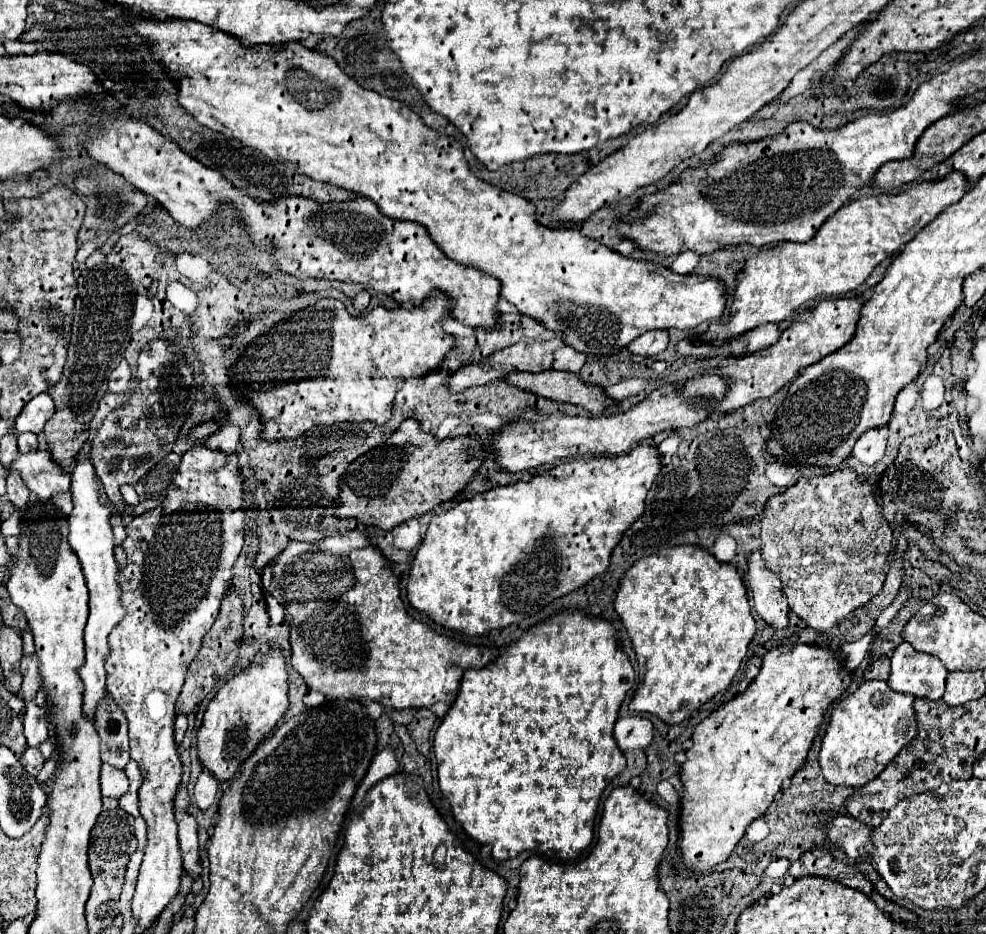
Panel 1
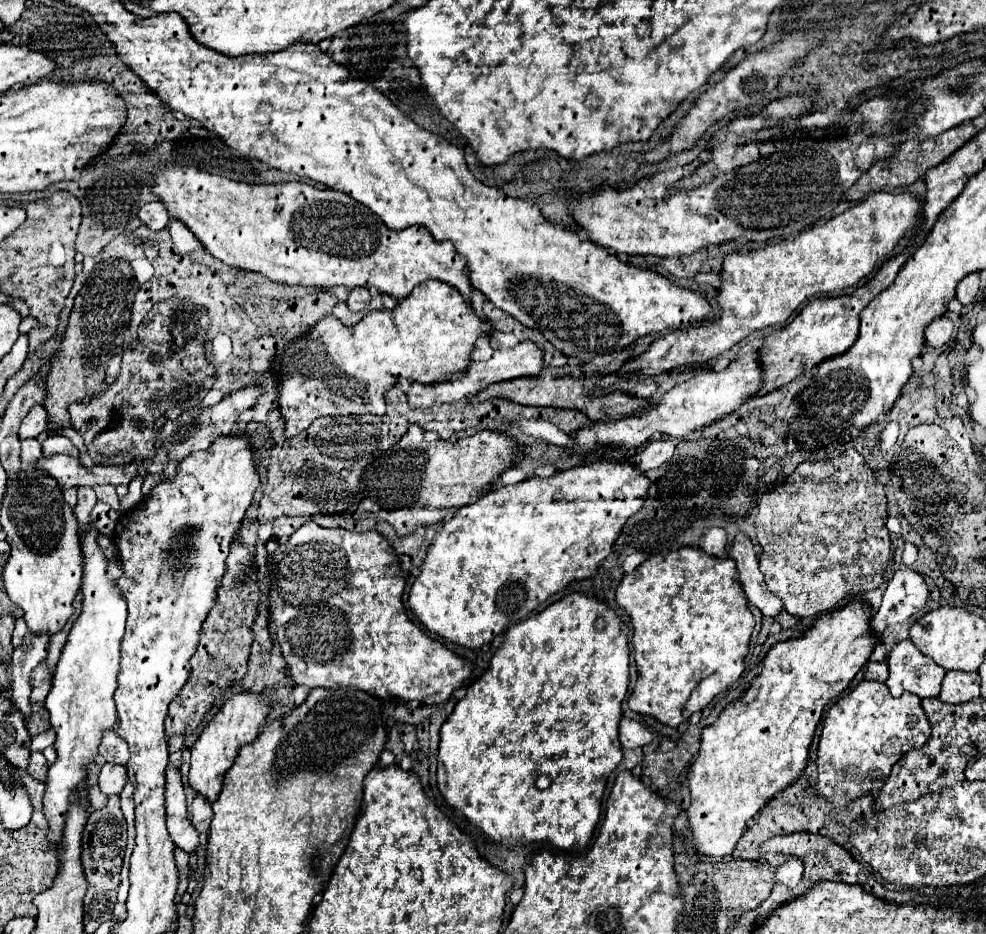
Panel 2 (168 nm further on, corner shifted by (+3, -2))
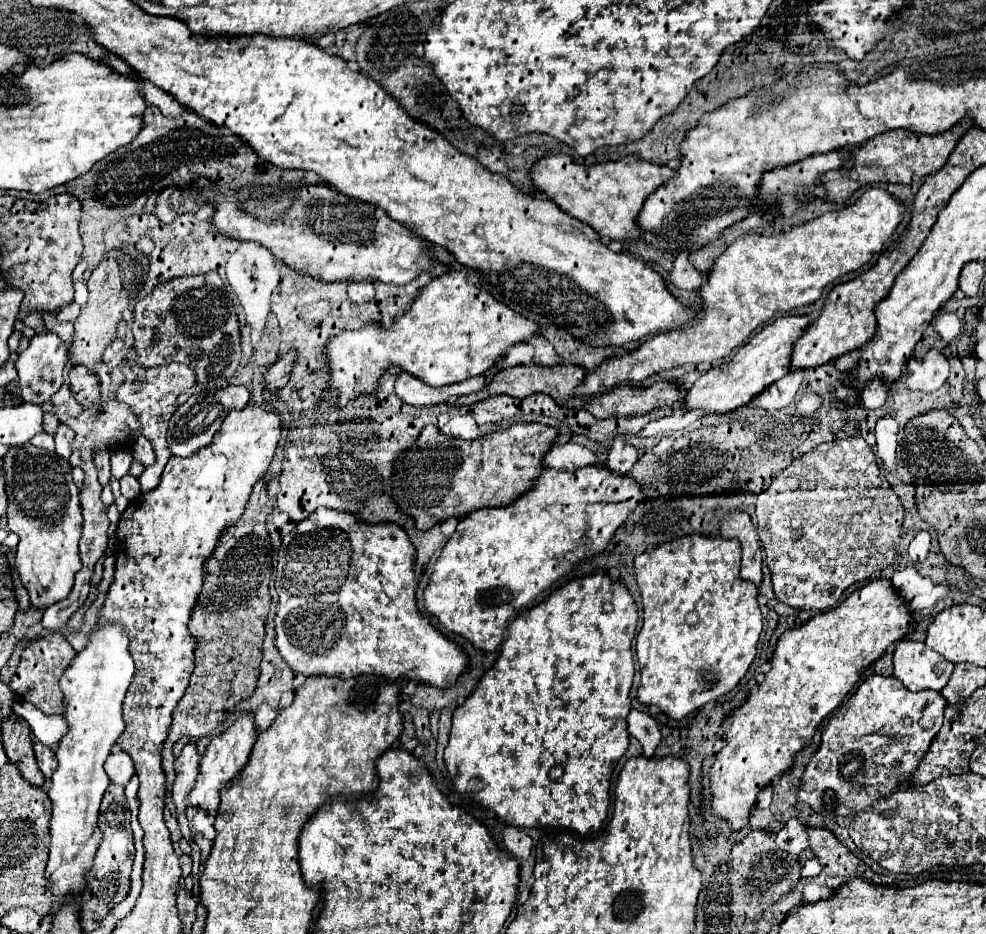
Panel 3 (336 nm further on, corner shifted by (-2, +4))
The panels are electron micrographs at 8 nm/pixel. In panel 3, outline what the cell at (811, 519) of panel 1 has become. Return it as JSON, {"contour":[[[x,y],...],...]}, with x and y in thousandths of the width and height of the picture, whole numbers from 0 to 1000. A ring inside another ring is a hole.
{"contour":[[[875,468],[833,474],[806,491],[778,526],[770,528],[766,545],[768,571],[778,594],[786,639],[808,652],[837,654],[847,650],[861,626],[885,620],[896,607],[906,603],[914,575],[916,549],[910,528],[898,515],[898,506],[887,494],[887,485]]]}

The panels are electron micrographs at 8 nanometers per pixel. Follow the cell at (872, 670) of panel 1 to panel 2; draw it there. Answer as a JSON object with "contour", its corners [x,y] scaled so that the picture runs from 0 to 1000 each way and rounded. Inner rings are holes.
{"contour":[[[892,708],[892,710],[880,710],[876,725],[878,725],[880,729],[892,729],[892,731],[899,731],[899,727],[901,727],[901,712],[899,712],[899,708]]]}

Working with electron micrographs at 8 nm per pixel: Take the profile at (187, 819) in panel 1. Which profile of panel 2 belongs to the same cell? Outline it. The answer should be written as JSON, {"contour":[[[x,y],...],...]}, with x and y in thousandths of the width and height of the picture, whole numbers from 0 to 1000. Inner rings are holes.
{"contour":[[[174,819],[168,823],[168,883],[178,907],[197,915],[201,909],[201,890],[191,877],[183,825]]]}

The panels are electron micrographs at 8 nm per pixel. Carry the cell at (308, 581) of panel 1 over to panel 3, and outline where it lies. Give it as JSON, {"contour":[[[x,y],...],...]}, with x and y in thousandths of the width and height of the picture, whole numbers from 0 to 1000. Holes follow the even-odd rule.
{"contour":[[[322,545],[319,549],[315,549],[309,558],[303,558],[299,562],[299,566],[287,575],[287,581],[283,586],[283,599],[281,599],[281,613],[279,613],[279,631],[283,635],[283,646],[281,646],[281,661],[279,661],[279,693],[285,699],[287,708],[299,718],[305,721],[309,725],[313,723],[342,723],[346,727],[356,727],[368,721],[374,723],[386,723],[395,729],[401,729],[405,725],[409,727],[423,727],[427,731],[439,733],[439,736],[457,736],[463,725],[472,718],[474,714],[474,701],[470,699],[470,695],[466,697],[466,693],[461,688],[457,688],[455,684],[451,684],[437,667],[433,661],[429,661],[423,652],[423,641],[421,641],[421,633],[423,633],[423,618],[419,613],[419,605],[421,605],[421,586],[417,584],[413,571],[409,569],[407,562],[403,560],[384,560],[384,562],[376,562],[370,560],[366,554],[358,551],[358,549],[350,549],[350,547],[338,547],[338,545]]]}

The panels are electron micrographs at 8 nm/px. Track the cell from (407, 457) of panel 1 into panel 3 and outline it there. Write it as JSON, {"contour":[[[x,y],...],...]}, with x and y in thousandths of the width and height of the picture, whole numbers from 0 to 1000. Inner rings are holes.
{"contour":[[[522,453],[512,461],[486,468],[482,472],[457,470],[443,461],[441,457],[431,457],[425,466],[425,481],[417,479],[407,485],[401,500],[401,521],[399,534],[403,541],[421,556],[425,569],[433,569],[455,554],[472,554],[490,543],[512,543],[526,534],[530,528],[541,524],[545,511],[551,504],[551,489],[561,479],[567,461],[549,453]]]}

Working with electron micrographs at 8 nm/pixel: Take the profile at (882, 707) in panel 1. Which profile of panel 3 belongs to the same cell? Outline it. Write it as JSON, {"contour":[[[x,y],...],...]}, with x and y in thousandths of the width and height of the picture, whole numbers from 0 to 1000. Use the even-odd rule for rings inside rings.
{"contour":[[[879,725],[871,733],[871,738],[865,744],[861,744],[859,751],[853,753],[853,757],[847,761],[847,766],[835,781],[833,798],[816,819],[816,828],[808,843],[808,858],[818,860],[827,870],[837,875],[859,875],[881,866],[894,853],[902,853],[912,845],[914,838],[918,838],[924,832],[924,828],[932,821],[934,813],[942,804],[946,789],[952,785],[956,776],[958,755],[958,746],[952,740],[926,742],[918,738],[914,729],[910,729],[908,725]]]}

